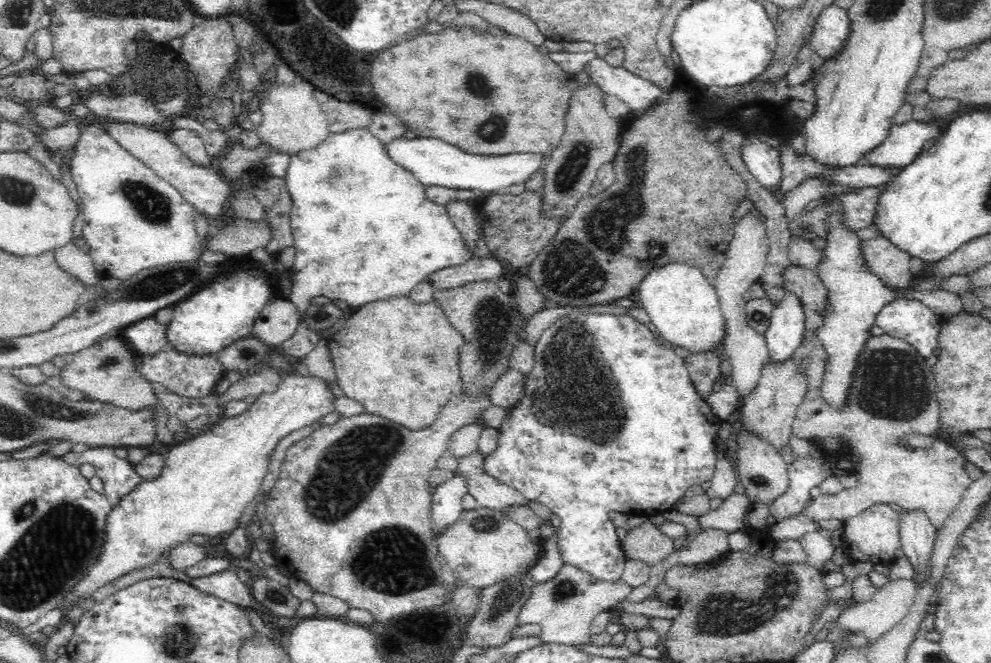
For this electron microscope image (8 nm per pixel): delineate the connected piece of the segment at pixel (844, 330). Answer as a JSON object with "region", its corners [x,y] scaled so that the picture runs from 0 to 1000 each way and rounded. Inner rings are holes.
{"region":[[[840,293],[830,300],[836,308],[834,329],[831,329],[830,359],[834,362],[834,374],[829,377],[829,389],[822,400],[825,419],[835,437],[832,443],[832,463],[830,465],[829,489],[823,495],[823,508],[832,531],[828,581],[826,582],[826,600],[832,606],[835,615],[850,621],[858,609],[858,591],[862,585],[866,540],[870,525],[874,522],[874,513],[879,508],[878,495],[885,489],[885,474],[901,452],[905,449],[924,451],[938,465],[942,474],[956,480],[963,477],[972,468],[971,452],[966,443],[954,437],[930,436],[904,436],[892,427],[886,412],[882,412],[877,395],[873,392],[866,348],[861,347],[855,338],[855,317],[849,305],[850,293]]]}

